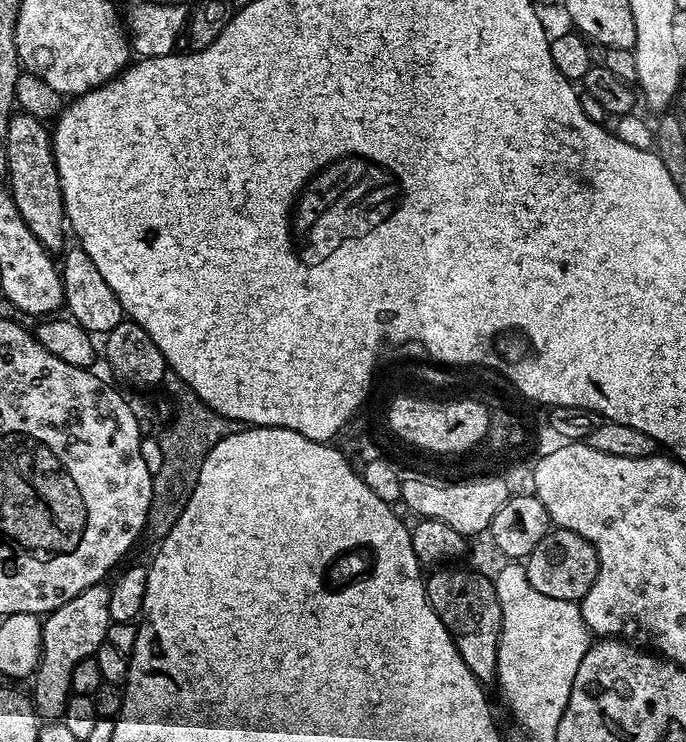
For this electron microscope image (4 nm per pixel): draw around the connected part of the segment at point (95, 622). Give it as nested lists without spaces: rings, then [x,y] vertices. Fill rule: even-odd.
[[[104,582],[82,590],[70,598],[70,602],[58,606],[43,617],[40,661],[30,680],[30,699],[41,721],[56,722],[63,717],[66,702],[72,692],[70,670],[74,670],[78,662],[95,657],[98,646],[107,641],[108,625],[111,623],[110,587]]]

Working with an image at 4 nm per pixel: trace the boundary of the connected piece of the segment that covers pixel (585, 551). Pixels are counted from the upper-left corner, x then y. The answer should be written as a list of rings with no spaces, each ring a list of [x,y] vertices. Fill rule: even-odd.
[[[553,527],[534,546],[534,550],[523,561],[526,578],[530,578],[530,586],[546,594],[546,598],[562,598],[563,600],[581,601],[590,586],[594,586],[594,578],[600,573],[598,554],[594,546],[582,534],[574,534],[565,528]]]

